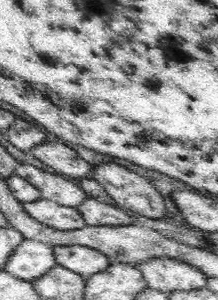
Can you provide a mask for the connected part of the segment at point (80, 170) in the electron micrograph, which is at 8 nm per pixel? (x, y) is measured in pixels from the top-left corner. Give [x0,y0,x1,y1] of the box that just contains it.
[30,142,92,180]

